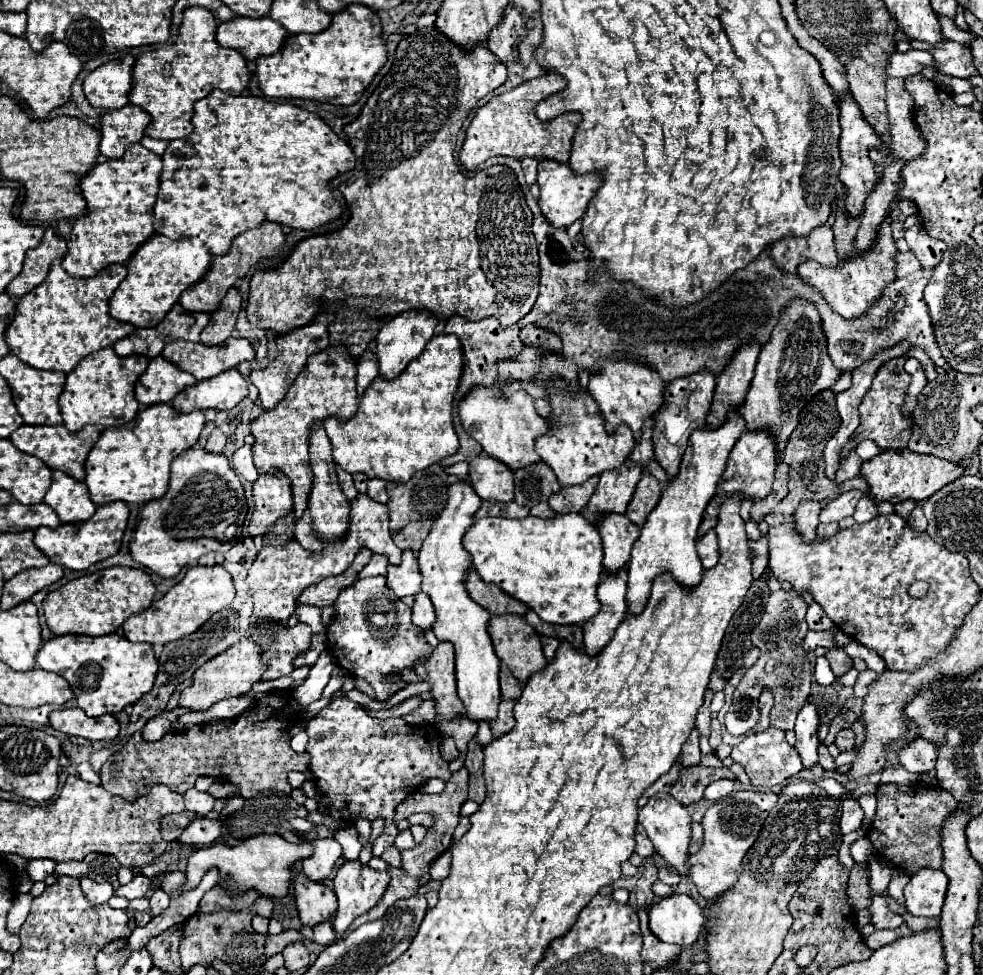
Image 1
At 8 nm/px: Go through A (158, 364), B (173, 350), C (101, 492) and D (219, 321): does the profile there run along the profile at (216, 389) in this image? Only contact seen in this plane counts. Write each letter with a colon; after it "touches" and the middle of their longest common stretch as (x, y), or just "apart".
A: touches (183, 390)
B: touches (216, 375)
C: touches (184, 412)
D: apart

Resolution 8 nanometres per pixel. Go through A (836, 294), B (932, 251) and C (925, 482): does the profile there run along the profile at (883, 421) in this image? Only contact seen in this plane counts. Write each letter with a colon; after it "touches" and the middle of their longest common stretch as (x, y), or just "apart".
A: apart
B: apart
C: touches (894, 449)

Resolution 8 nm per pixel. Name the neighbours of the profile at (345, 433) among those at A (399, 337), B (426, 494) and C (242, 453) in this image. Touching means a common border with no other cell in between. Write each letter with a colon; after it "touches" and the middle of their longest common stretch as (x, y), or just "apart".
A: touches (407, 364)
B: touches (413, 474)
C: apart

